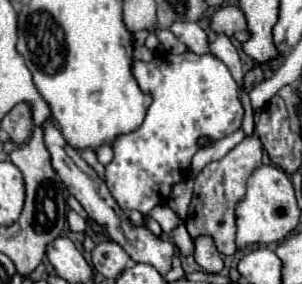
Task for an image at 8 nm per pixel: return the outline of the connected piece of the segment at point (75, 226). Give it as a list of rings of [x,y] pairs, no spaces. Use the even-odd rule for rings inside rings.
[[[70,210],[67,214],[67,222],[71,231],[76,233],[85,233],[86,221],[79,216],[75,211]]]

